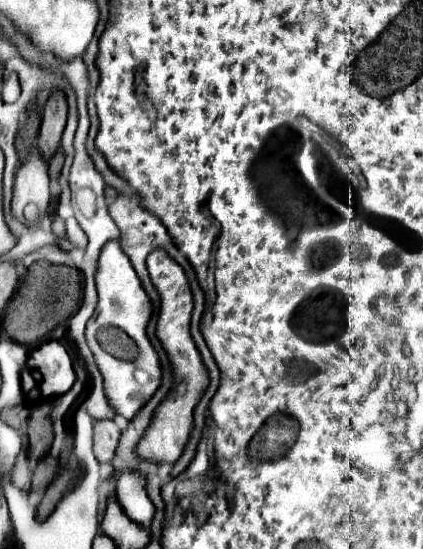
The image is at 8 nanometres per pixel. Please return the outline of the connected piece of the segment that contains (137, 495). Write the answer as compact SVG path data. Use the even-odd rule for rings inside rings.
M124 471L118 479L118 503L124 507L124 513L144 525L150 527L150 521L154 517L154 505L150 503L146 491L144 491L144 479L138 473Z

